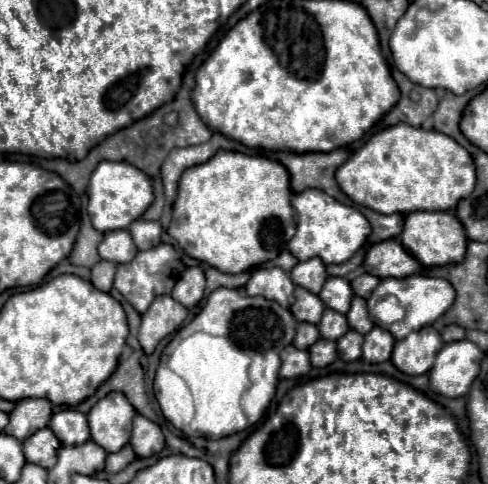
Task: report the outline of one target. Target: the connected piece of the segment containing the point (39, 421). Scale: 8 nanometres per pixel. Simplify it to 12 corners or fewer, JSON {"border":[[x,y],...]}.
{"border":[[22,399],[10,413],[6,435],[24,441],[48,427],[52,403]]}

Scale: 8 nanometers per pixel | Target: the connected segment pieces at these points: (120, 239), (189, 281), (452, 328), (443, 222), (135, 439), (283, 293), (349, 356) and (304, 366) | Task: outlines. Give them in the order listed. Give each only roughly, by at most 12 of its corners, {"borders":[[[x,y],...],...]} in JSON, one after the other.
{"borders":[[[128,229],[104,233],[98,253],[128,263],[138,249]],[[188,267],[172,289],[184,307],[204,297],[206,277],[200,267]],[[448,325],[442,331],[444,343],[464,339],[460,325]],[[448,211],[406,215],[400,243],[422,265],[462,261],[462,223]],[[136,415],[130,443],[138,457],[164,449],[156,423]],[[258,267],[246,293],[290,307],[294,283],[280,267]],[[350,329],[338,343],[344,361],[362,357],[362,335]],[[286,347],[280,377],[302,377],[310,371],[308,351]]]}

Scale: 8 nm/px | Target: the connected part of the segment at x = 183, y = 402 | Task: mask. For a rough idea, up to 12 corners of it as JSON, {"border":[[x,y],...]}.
{"border":[[158,365],[154,395],[182,431],[194,417],[188,385]]}

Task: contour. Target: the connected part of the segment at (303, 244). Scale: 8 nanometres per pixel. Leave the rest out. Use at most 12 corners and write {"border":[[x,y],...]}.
{"border":[[322,189],[294,195],[298,261],[344,263],[372,231]]}

